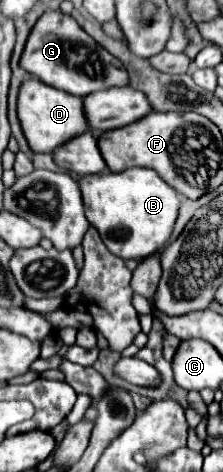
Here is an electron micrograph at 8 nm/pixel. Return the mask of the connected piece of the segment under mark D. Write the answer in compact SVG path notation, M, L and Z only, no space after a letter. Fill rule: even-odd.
M36 78L24 80L20 86L18 120L20 120L22 132L28 140L28 146L32 148L32 152L52 152L58 144L64 144L66 140L74 138L76 134L88 130L84 108L82 108L82 98L62 92L58 88L52 88Z

